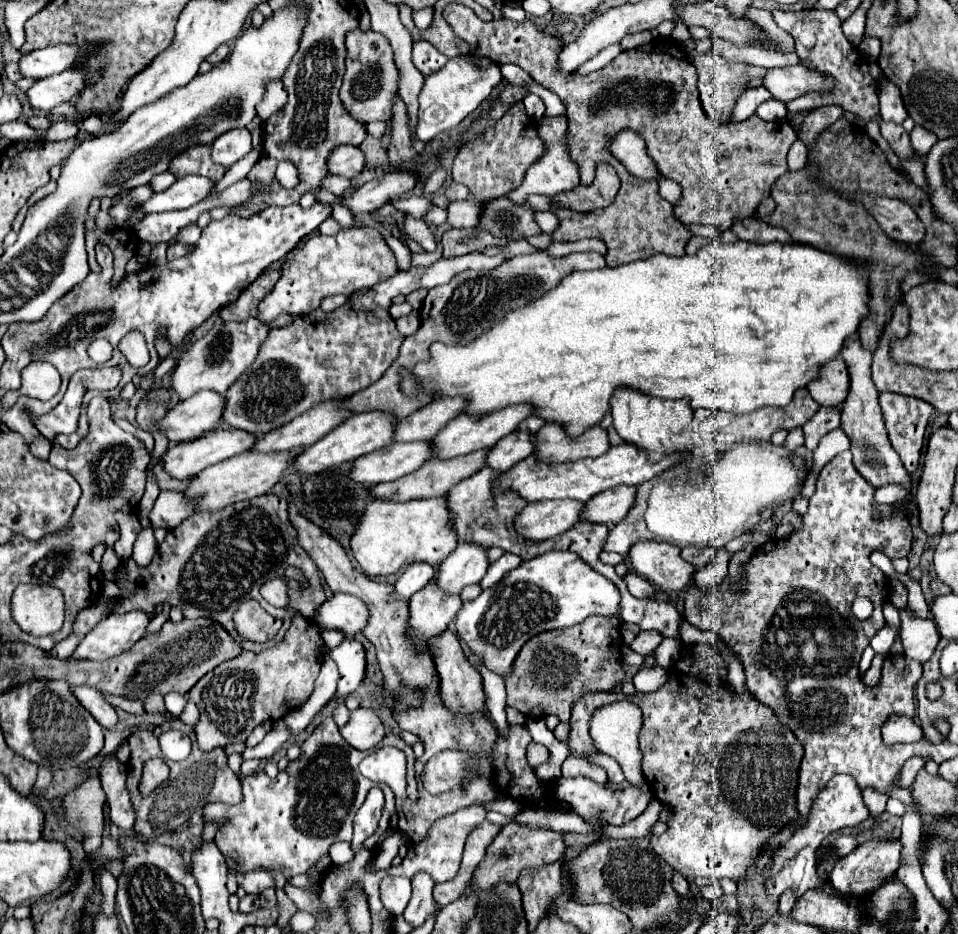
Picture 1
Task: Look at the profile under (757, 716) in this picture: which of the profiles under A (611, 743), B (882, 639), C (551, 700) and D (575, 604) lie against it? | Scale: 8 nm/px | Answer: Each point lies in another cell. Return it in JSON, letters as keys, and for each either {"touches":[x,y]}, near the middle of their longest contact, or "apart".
{"A":{"touches":[637,736]},"B":"apart","C":{"touches":[587,694]},"D":"apart"}

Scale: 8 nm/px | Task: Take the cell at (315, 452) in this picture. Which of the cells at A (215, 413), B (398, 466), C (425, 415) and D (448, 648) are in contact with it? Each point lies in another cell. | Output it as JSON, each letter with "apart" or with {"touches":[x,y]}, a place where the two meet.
{"A":"apart","B":{"touches":[372,451]},"C":{"touches":[394,430]},"D":"apart"}

